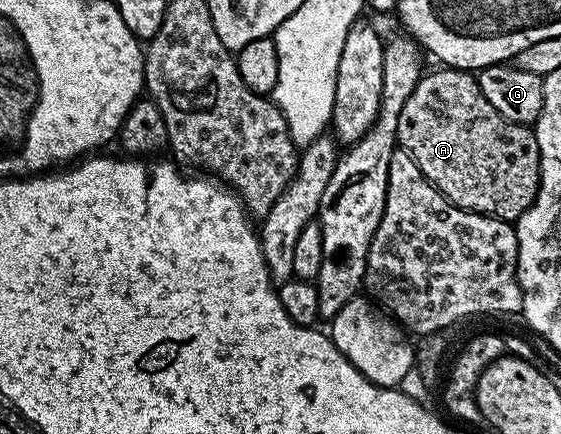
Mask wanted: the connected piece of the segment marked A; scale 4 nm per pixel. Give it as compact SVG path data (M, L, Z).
M438 68L430 74L424 73L419 79L419 83L413 88L409 100L405 100L405 108L401 108L401 120L397 120L397 136L395 137L398 149L407 154L417 164L419 171L427 181L433 183L441 193L448 198L453 205L459 206L462 210L472 210L474 214L485 214L489 218L499 218L502 222L516 223L525 211L532 209L535 199L539 197L539 149L537 148L537 136L531 126L523 126L520 122L510 122L505 120L485 100L485 96L479 87L479 79L474 73L465 70L453 70L450 68Z

